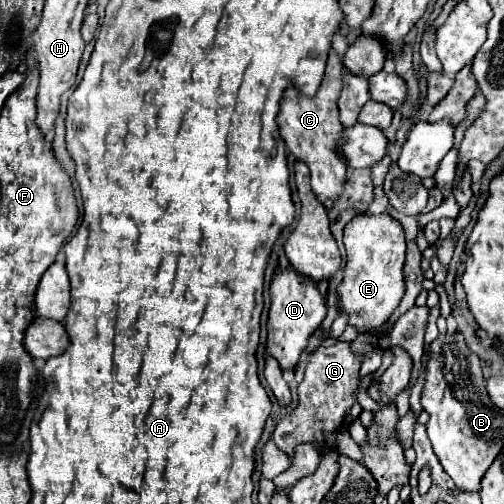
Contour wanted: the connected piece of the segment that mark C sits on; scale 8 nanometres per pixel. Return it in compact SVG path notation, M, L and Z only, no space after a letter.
M330 49L326 73L318 93L314 97L304 97L298 95L294 87L288 87L280 99L280 111L276 115L276 123L280 127L280 135L286 141L288 151L296 159L302 159L308 165L312 177L312 191L324 205L330 205L342 193L346 175L346 163L338 155L338 141L344 129L338 119L338 107L336 107L338 91L342 91L340 75L342 75L342 59L334 49Z

